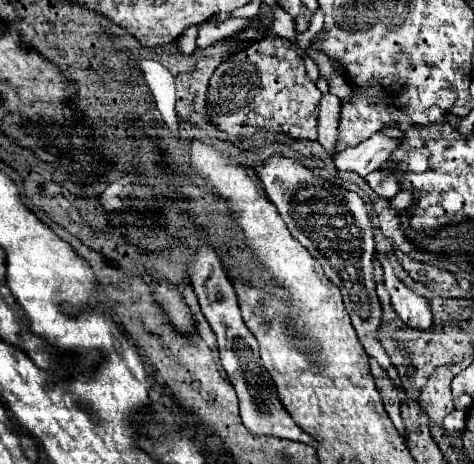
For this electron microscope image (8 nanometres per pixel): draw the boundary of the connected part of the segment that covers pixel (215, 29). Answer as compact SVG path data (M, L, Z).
M226 19L222 23L212 23L206 21L198 27L198 39L196 39L196 47L204 47L204 45L212 45L212 41L218 39L226 39L238 31L242 31L244 27L248 27L250 19Z

